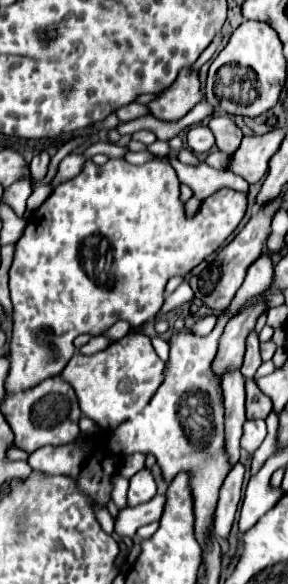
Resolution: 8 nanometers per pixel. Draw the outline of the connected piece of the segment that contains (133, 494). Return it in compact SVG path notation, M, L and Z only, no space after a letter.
M142 468L140 472L136 472L130 478L130 486L128 486L128 504L136 506L142 504L146 500L150 500L156 494L156 482L150 474L150 470Z

